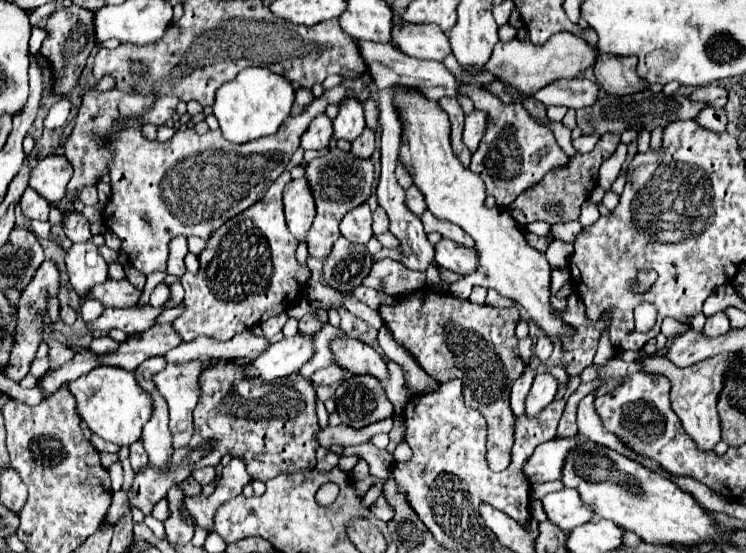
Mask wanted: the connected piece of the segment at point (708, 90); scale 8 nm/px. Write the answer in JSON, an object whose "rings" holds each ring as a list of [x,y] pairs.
{"rings":[[[704,85],[704,87],[696,87],[690,99],[706,101],[712,107],[724,107],[728,101],[728,91],[722,85]]]}

